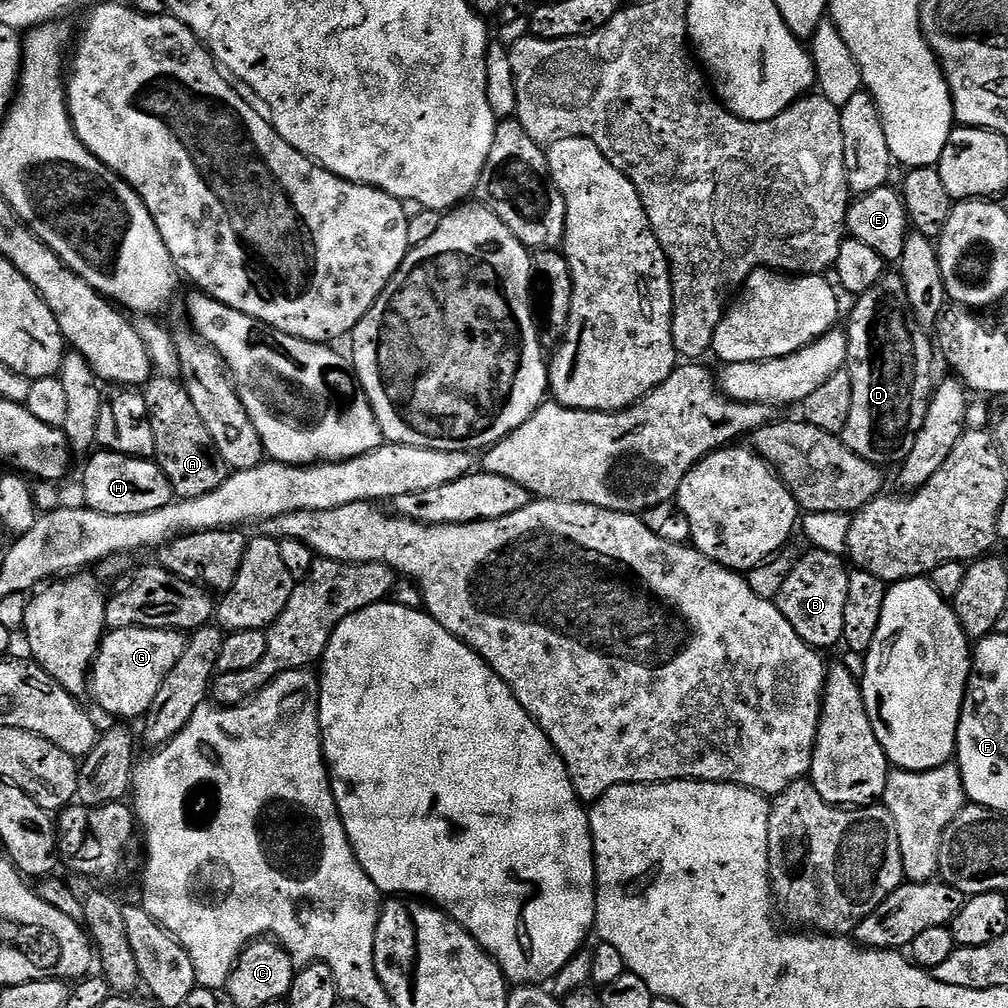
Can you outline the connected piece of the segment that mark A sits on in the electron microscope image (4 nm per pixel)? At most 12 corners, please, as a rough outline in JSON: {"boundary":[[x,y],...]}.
{"boundary":[[183,383],[142,391],[154,459],[180,500],[218,490],[230,469]]}

